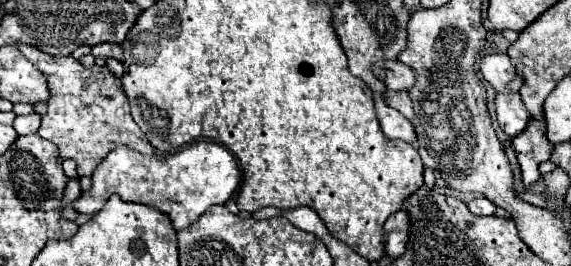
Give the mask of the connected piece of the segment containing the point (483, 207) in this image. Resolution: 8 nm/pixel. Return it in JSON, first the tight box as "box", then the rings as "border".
{"box":[466,197,496,215],"border":[[[474,197],[466,201],[466,207],[474,213],[474,215],[494,215],[496,213],[496,205],[490,203],[490,199],[486,197]]]}

